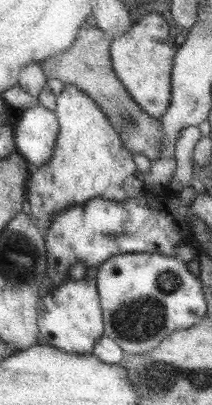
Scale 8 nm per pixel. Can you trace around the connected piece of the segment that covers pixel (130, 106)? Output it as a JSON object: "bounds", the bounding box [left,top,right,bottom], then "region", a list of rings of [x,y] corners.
{"bounds":[40,26,166,160],"region":[[[84,26],[75,42],[63,52],[45,59],[40,63],[47,78],[56,78],[61,82],[77,86],[91,97],[103,109],[113,128],[119,133],[124,145],[133,154],[144,154],[151,160],[163,157],[164,138],[166,138],[160,119],[149,116],[133,100],[121,80],[113,70],[110,46],[114,38],[98,27]]]}

